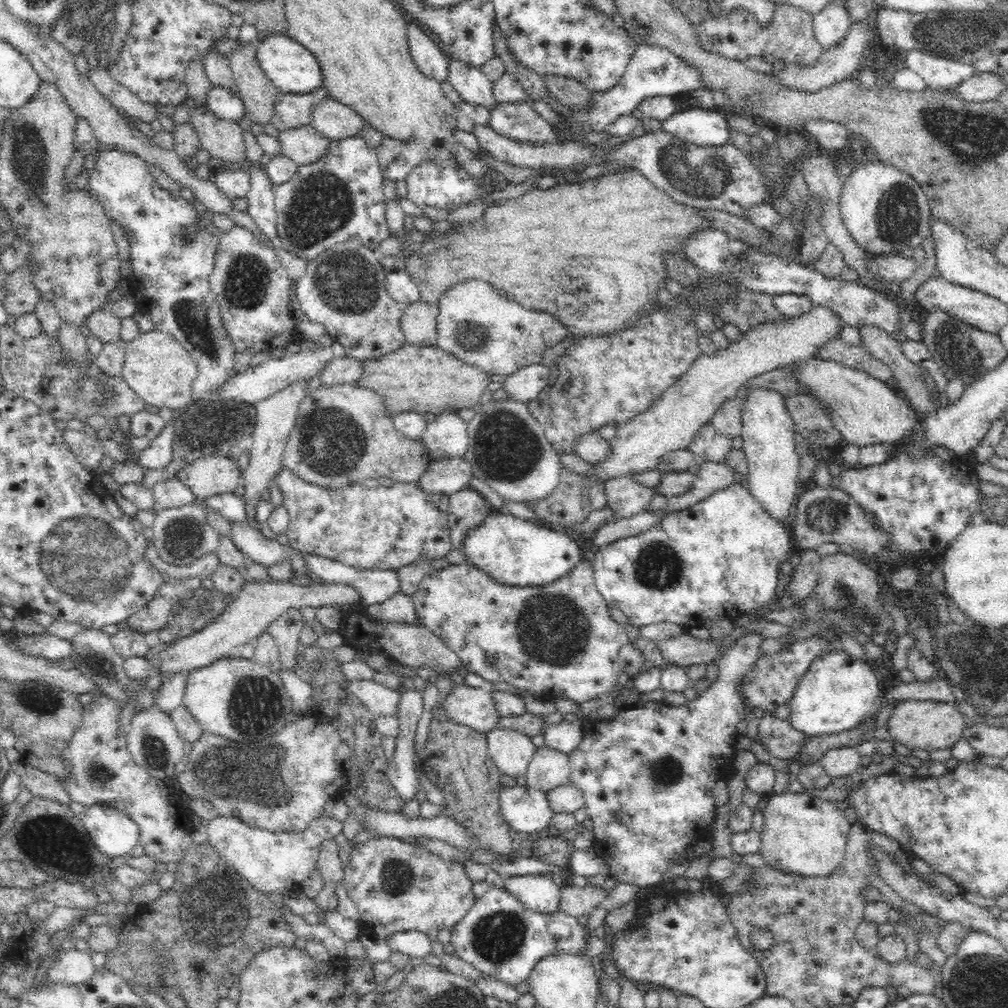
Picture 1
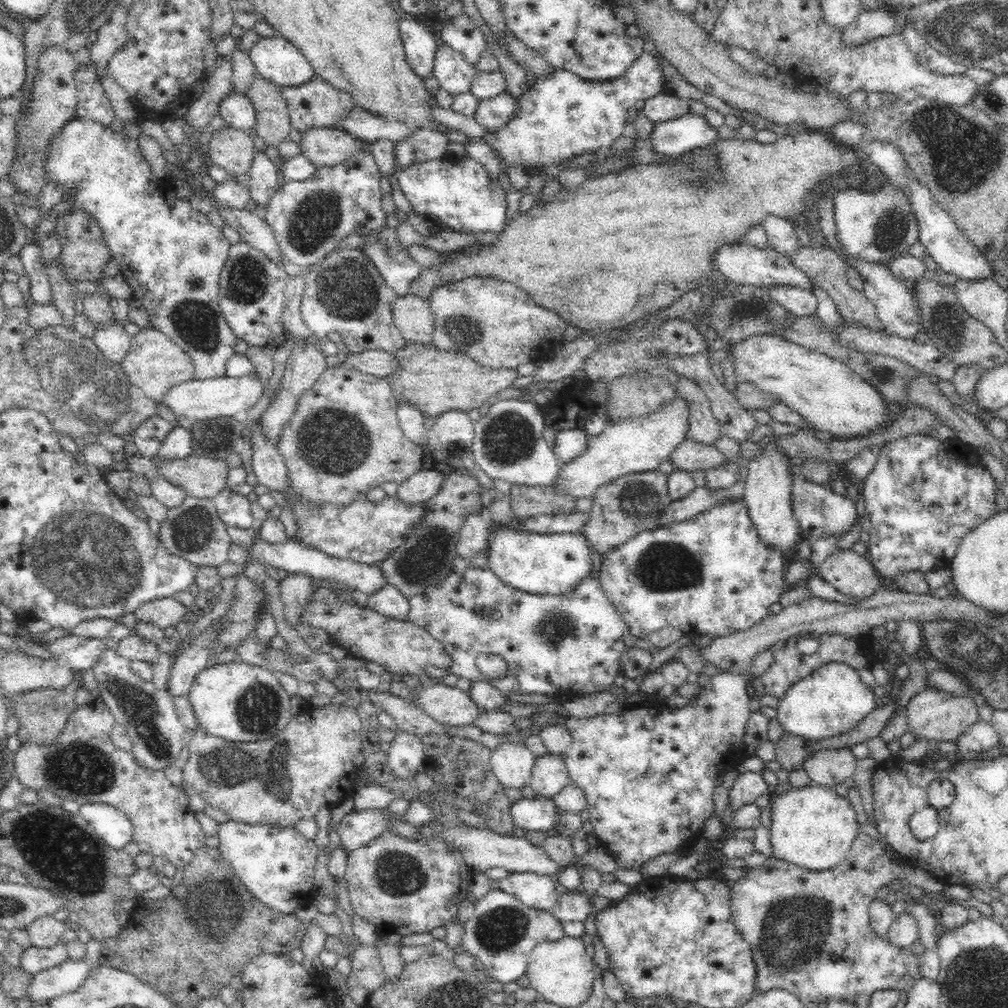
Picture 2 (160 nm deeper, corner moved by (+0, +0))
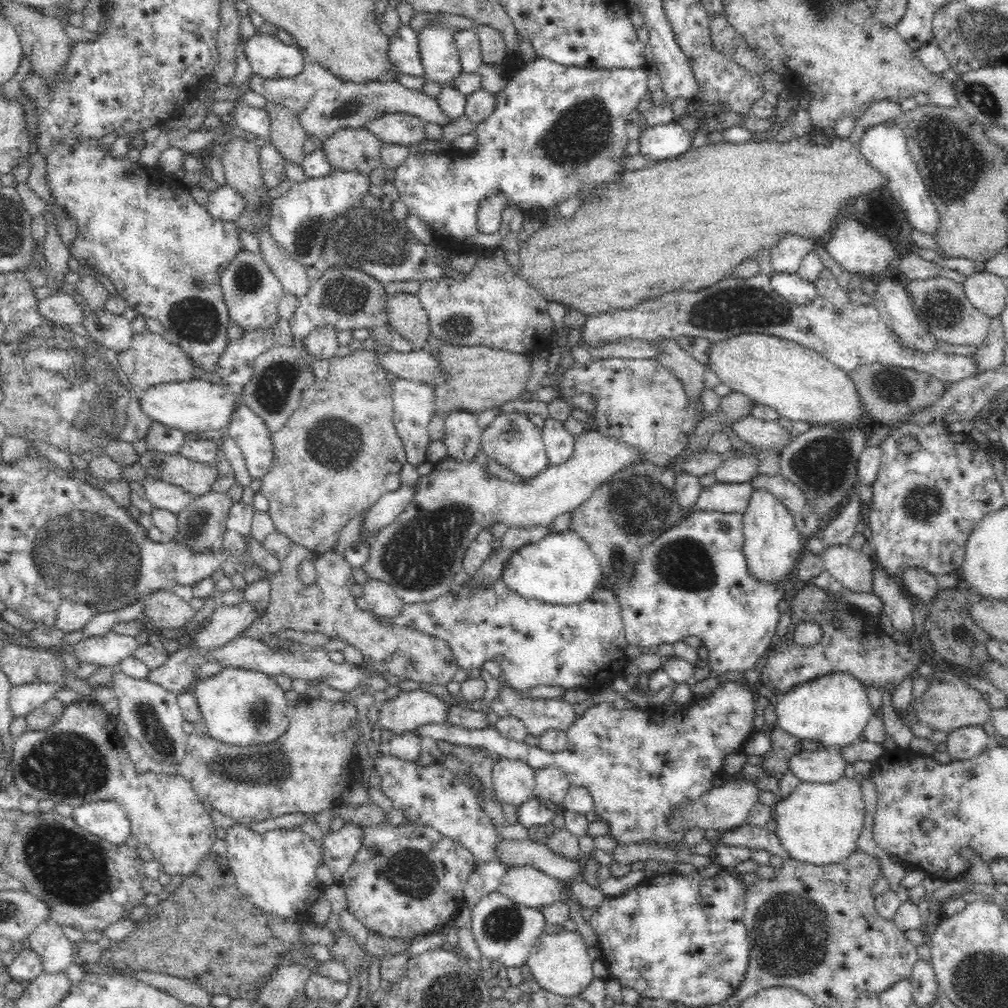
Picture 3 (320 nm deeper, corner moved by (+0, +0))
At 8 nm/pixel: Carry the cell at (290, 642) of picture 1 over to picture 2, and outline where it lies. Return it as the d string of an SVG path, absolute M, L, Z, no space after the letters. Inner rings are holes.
M287 572L279 581L286 622L297 629L301 627L300 616L304 614L306 600L314 590L313 583L314 579L303 572Z

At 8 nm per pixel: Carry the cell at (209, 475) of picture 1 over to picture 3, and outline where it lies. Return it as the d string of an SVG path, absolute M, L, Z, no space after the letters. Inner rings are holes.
M148 450L139 456L139 463L146 468L148 476L181 486L192 497L210 492L210 486L217 479L216 464L206 465L190 460L180 453Z

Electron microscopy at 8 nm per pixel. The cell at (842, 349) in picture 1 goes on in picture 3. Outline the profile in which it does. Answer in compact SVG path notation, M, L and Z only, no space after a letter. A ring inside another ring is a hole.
M882 364L860 366L852 372L851 379L865 412L872 417L873 425L893 425L894 422L905 421L916 412L938 403L946 390L942 380L927 372Z

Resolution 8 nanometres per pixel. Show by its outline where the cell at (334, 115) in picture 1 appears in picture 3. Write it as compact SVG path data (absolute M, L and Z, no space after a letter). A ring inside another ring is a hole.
M406 113L385 114L367 122L367 128L382 142L410 147L424 139L425 122Z

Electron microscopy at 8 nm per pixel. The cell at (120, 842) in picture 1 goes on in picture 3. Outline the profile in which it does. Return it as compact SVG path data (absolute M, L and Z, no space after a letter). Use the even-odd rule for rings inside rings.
M110 800L74 807L72 818L79 828L112 844L125 843L131 836L131 825L124 809Z

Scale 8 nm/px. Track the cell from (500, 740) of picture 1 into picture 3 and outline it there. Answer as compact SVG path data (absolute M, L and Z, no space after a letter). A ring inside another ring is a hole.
M501 760L493 768L493 793L501 804L520 807L535 797L535 771L524 762Z

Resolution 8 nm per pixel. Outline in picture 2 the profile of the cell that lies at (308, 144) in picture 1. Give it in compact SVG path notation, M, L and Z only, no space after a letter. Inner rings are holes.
M341 127L311 128L299 142L301 153L316 167L331 167L349 161L356 153L368 149L369 143Z

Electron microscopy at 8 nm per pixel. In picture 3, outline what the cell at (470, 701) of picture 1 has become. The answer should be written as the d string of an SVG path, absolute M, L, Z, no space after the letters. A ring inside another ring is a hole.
M417 689L414 691L400 691L398 696L388 698L378 712L378 723L381 730L390 730L394 735L406 731L416 731L419 726L427 724L440 724L446 722L447 705L430 692Z

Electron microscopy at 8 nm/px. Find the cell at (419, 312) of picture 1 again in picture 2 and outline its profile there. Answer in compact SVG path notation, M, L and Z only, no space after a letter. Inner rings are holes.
M408 294L391 303L394 325L407 342L432 343L435 319L428 299Z

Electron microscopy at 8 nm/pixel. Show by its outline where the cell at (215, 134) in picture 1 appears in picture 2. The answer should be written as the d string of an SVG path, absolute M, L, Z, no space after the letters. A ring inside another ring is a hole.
M228 125L211 134L209 146L213 164L224 168L232 178L237 174L248 175L256 154L253 138L246 131Z

